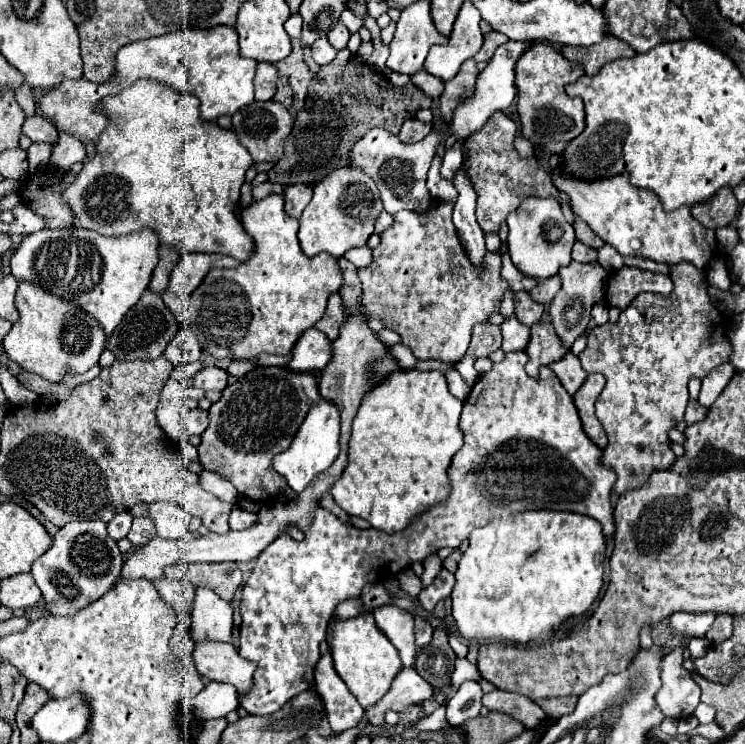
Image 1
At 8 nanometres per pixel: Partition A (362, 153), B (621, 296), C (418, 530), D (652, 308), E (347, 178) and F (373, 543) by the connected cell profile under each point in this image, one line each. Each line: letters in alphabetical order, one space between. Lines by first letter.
A
B
C F
D
E

